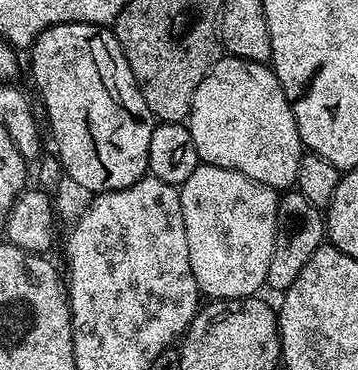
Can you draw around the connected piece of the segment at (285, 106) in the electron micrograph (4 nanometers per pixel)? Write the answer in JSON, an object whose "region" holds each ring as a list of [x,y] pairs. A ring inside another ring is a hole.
{"region":[[[218,58],[195,92],[187,125],[204,165],[231,168],[278,192],[296,187],[303,153],[297,118],[287,91],[266,63]]]}

